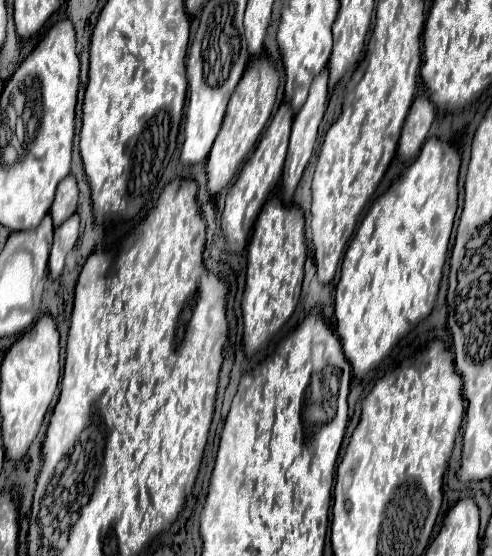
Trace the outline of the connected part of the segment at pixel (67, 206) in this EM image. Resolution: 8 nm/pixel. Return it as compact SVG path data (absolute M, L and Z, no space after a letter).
M69 174L59 182L59 188L55 192L55 200L49 212L53 218L53 226L57 228L59 224L63 224L75 210L77 210L77 182L75 176Z

